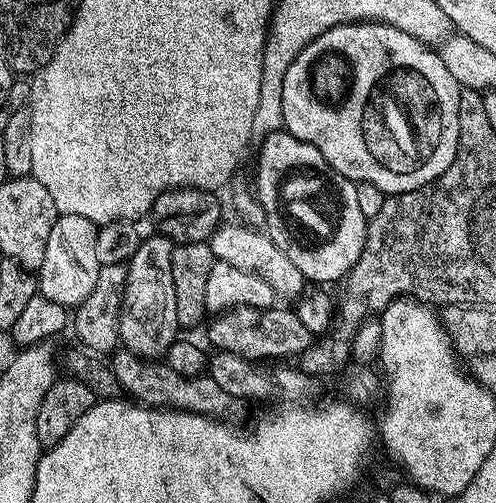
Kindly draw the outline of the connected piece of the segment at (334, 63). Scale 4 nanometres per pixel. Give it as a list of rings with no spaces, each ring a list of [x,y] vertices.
[[[348,21],[329,31],[325,31],[308,43],[289,63],[285,71],[285,81],[281,87],[281,111],[283,112],[283,129],[292,133],[297,139],[305,143],[313,143],[321,155],[325,155],[326,163],[340,172],[345,179],[364,185],[377,187],[384,193],[404,193],[413,191],[417,187],[425,187],[433,179],[437,179],[453,163],[457,155],[459,142],[459,91],[461,86],[453,75],[449,75],[449,67],[445,67],[442,56],[432,46],[424,41],[413,39],[405,31],[397,31],[397,27],[386,25],[380,21]]]

